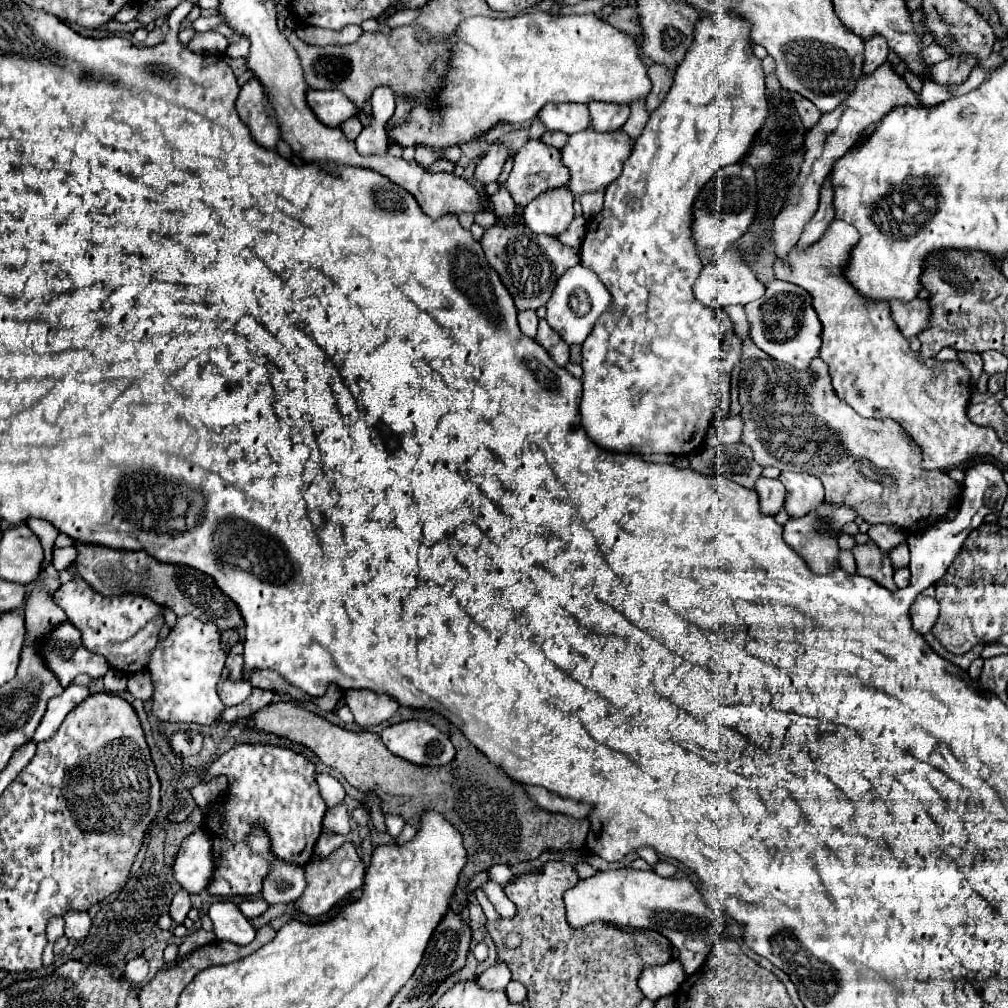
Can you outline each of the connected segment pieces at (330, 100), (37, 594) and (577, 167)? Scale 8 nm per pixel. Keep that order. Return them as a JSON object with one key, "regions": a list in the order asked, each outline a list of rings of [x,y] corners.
{"regions":[[[[307,90],[307,104],[313,114],[325,124],[339,128],[345,120],[355,118],[359,108],[339,90]]],[[[33,588],[27,604],[25,604],[25,628],[27,628],[27,638],[25,642],[35,642],[43,630],[51,630],[55,622],[67,620],[63,610],[55,606],[53,598],[49,598],[45,588]]],[[[581,130],[571,134],[567,144],[561,148],[563,164],[571,170],[571,192],[583,194],[583,192],[597,192],[605,190],[611,182],[615,182],[623,170],[625,160],[631,154],[633,138],[629,138],[623,130],[613,132],[597,132],[597,130]]]]}

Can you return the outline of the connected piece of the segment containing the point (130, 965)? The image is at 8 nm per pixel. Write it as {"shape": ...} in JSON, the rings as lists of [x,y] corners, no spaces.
{"shape":[[[143,954],[129,960],[125,966],[125,978],[135,986],[141,984],[147,978],[147,974],[149,974],[149,960]]]}

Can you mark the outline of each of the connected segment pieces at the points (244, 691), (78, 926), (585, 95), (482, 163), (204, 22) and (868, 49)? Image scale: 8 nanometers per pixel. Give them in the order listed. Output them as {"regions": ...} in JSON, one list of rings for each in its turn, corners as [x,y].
{"regions":[[[[221,680],[219,682],[219,696],[225,706],[241,704],[243,700],[247,700],[251,696],[251,692],[253,692],[253,686],[247,680],[239,680],[239,682]]],[[[69,910],[69,912],[65,912],[63,920],[65,920],[65,934],[73,940],[85,938],[89,928],[91,928],[91,916],[85,914],[85,912]]],[[[529,12],[513,18],[469,18],[451,36],[453,42],[453,68],[443,80],[439,104],[443,110],[431,114],[427,102],[415,100],[409,122],[397,126],[387,136],[403,146],[427,144],[433,150],[461,146],[473,142],[477,134],[483,134],[499,122],[527,122],[547,102],[613,102],[631,104],[643,100],[651,92],[651,80],[647,74],[647,62],[643,62],[641,46],[635,36],[629,36],[613,28],[607,20],[595,14],[571,14],[551,16],[547,12]]],[[[491,146],[489,152],[477,162],[475,166],[475,182],[481,182],[483,186],[489,184],[489,182],[497,182],[499,174],[501,174],[501,168],[503,168],[503,162],[509,158],[509,148],[503,146]]],[[[217,14],[217,16],[213,16],[213,18],[197,18],[197,20],[193,22],[193,28],[195,28],[197,32],[205,32],[205,30],[213,30],[213,28],[217,28],[217,26],[221,26],[221,24],[225,24],[225,20],[223,20],[221,14]]],[[[879,34],[871,36],[865,42],[865,72],[871,72],[877,66],[881,66],[881,62],[887,60],[887,52],[889,52],[887,40],[883,36],[879,36]]]]}

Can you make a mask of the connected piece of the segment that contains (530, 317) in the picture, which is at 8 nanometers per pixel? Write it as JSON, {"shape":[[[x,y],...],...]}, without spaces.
{"shape":[[[521,310],[519,312],[519,326],[521,326],[521,332],[529,338],[535,338],[535,332],[537,332],[537,314],[535,310]]]}

